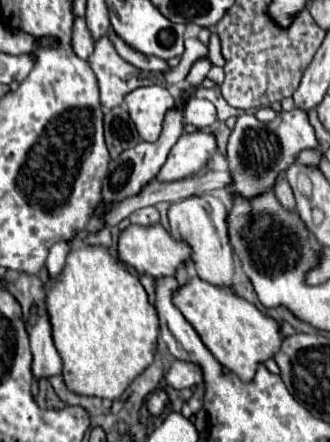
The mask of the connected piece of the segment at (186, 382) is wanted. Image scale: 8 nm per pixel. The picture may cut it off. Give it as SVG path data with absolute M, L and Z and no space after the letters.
M172 361L168 371L164 373L164 383L172 389L188 389L202 381L202 371L198 365L188 361Z

